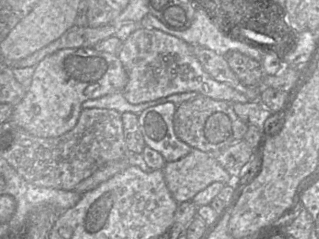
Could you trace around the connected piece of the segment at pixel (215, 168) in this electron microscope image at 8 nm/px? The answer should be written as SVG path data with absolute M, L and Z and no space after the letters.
M192 149L185 157L167 162L163 169L167 187L178 204L193 197L214 182L237 189L241 176L233 178L211 153Z

